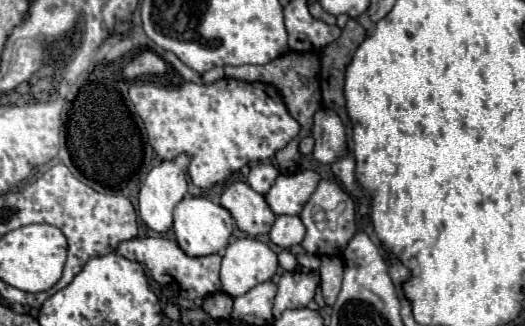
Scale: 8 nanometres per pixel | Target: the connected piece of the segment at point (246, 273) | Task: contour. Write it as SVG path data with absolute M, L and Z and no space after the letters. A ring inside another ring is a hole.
M255 238L233 240L221 264L223 292L231 298L243 296L257 284L273 280L277 268L277 254L267 244Z

